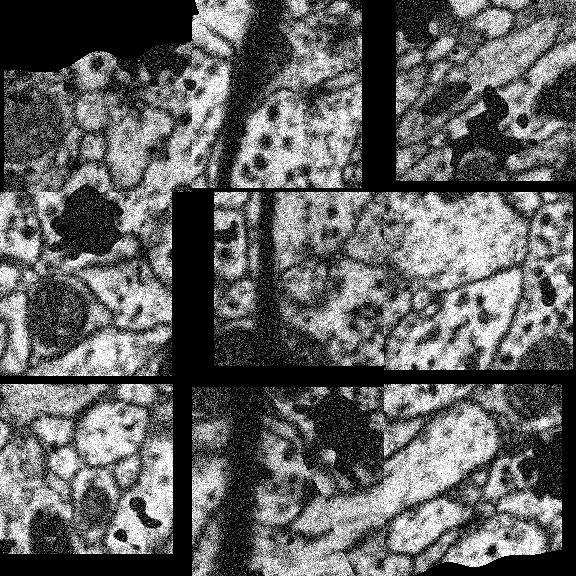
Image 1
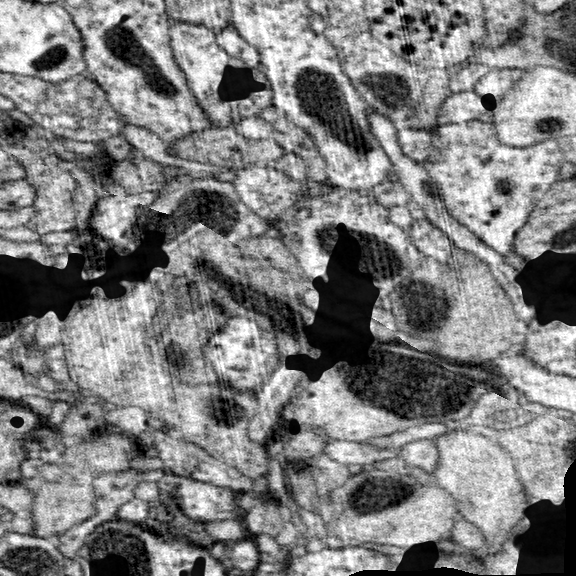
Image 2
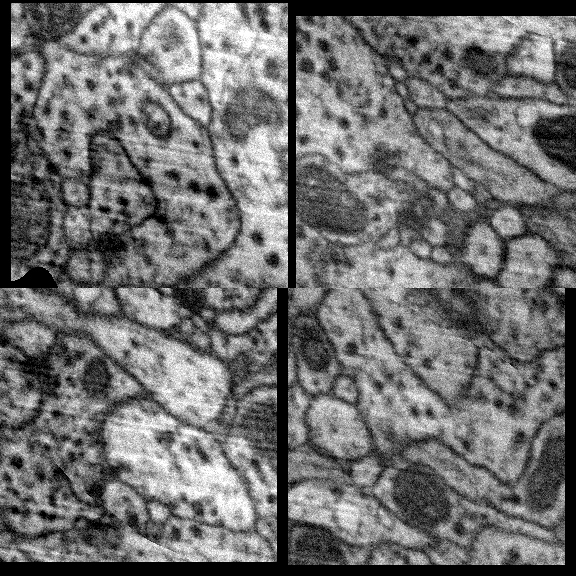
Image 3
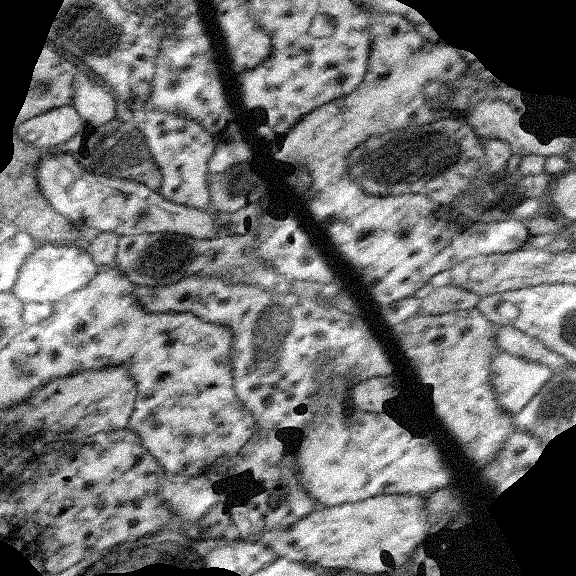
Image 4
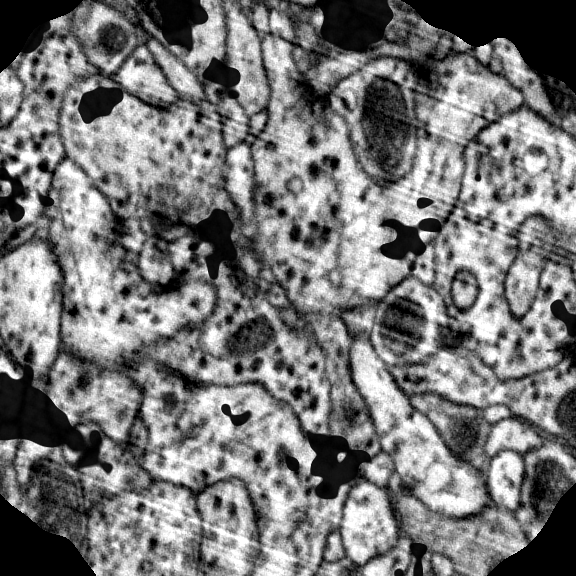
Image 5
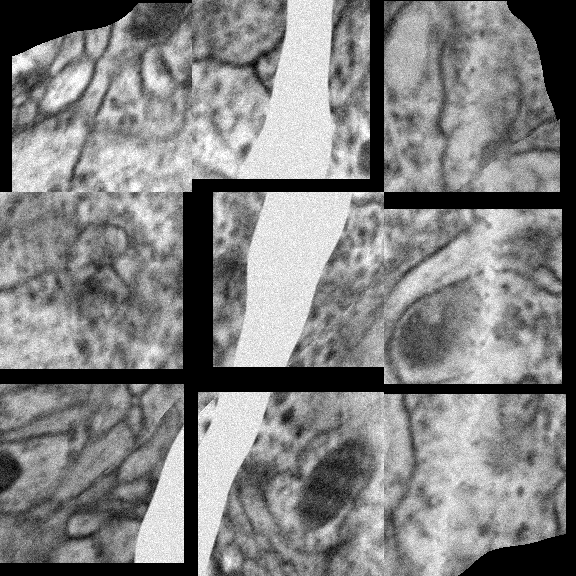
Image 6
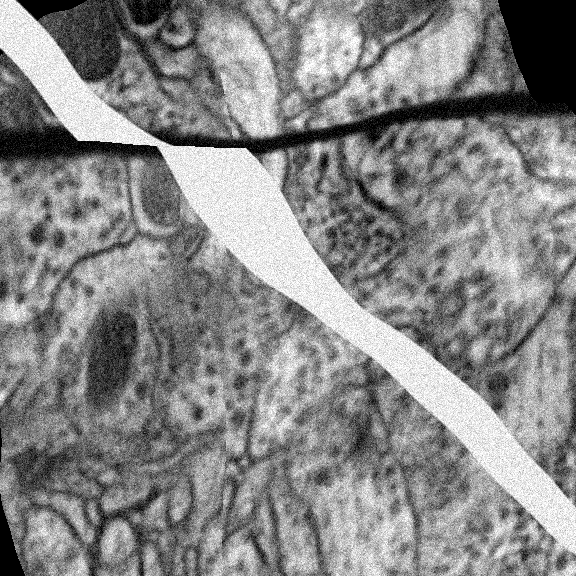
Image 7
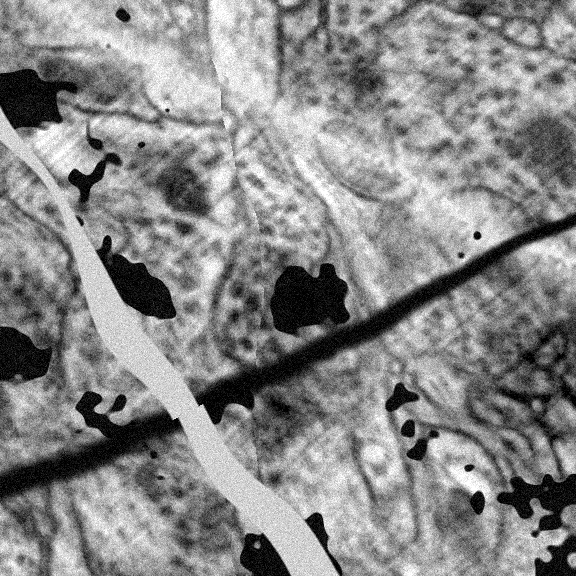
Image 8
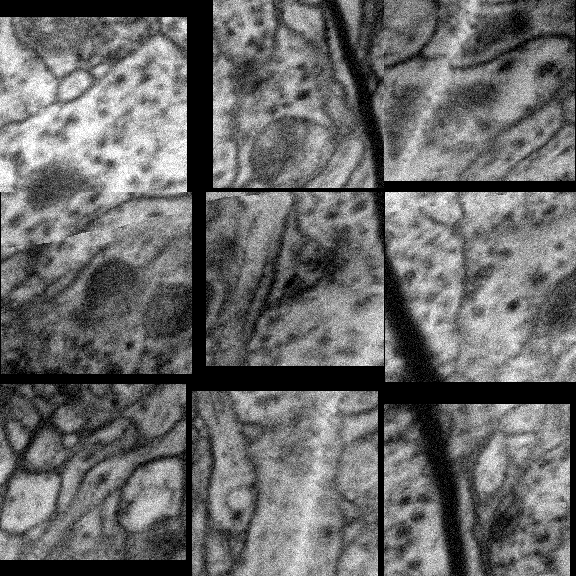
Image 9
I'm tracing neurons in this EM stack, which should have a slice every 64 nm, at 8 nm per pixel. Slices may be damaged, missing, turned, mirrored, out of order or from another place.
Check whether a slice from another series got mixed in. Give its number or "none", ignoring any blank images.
2

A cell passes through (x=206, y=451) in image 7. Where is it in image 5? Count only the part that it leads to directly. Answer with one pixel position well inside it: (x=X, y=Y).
(x=248, y=82)

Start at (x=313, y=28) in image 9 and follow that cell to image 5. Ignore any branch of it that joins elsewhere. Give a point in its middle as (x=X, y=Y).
(x=514, y=433)

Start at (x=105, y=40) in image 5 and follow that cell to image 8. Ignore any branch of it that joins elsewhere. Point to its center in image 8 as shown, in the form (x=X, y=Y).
(x=399, y=511)

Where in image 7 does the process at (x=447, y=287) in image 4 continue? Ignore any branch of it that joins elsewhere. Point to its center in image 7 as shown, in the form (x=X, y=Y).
(x=248, y=494)

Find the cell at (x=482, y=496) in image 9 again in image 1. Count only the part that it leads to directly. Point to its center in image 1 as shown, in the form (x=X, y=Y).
(x=411, y=529)

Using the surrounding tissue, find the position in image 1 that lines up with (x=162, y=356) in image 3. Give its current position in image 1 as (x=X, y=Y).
(x=435, y=468)

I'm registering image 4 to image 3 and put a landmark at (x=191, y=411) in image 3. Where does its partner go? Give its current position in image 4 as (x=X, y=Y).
(x=383, y=511)

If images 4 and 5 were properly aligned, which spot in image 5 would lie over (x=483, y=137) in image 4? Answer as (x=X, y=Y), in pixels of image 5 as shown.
(x=380, y=48)

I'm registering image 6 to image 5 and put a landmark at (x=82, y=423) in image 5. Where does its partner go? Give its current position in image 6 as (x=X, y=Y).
(x=147, y=86)

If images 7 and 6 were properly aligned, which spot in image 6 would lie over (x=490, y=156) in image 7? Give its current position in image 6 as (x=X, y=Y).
(x=198, y=85)

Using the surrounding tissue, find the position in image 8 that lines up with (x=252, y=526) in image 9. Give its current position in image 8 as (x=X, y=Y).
(x=364, y=482)

